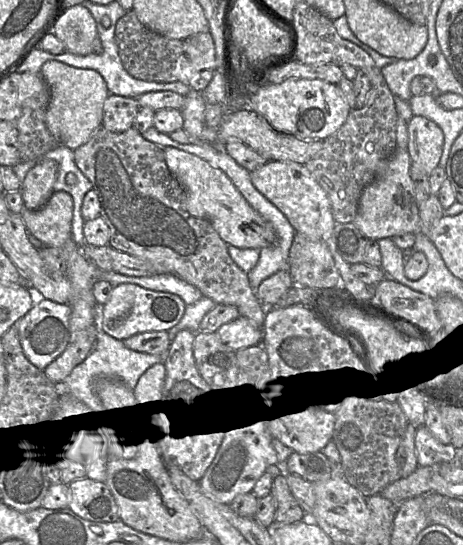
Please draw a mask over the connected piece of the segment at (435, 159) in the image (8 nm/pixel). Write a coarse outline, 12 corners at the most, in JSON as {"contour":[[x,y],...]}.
{"contour":[[434,121],[408,122],[411,165],[429,177],[442,156],[443,131]]}

